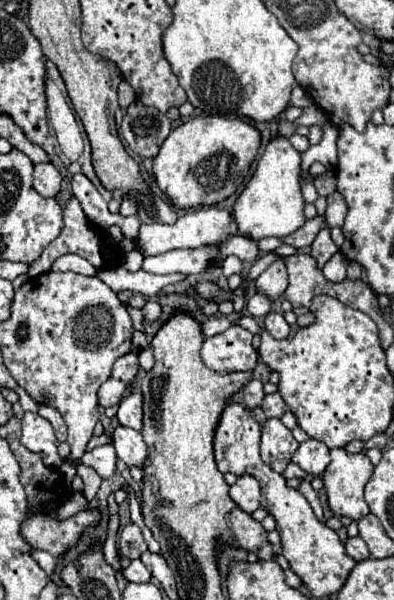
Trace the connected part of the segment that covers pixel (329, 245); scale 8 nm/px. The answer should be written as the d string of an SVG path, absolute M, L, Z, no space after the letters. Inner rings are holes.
M324 227L310 247L312 247L312 255L318 261L318 267L324 267L324 263L338 251L338 247L334 245L334 241L330 237L330 227Z

